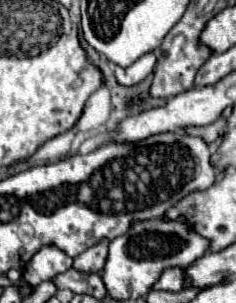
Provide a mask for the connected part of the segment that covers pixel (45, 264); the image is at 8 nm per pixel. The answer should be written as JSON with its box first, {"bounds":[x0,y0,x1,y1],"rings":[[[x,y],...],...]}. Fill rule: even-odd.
{"bounds":[22,247,72,285],"rings":[[[42,247],[34,259],[28,261],[28,265],[22,271],[22,279],[30,285],[38,285],[42,281],[50,281],[58,273],[64,273],[72,267],[72,259],[62,253],[56,247]]]}

